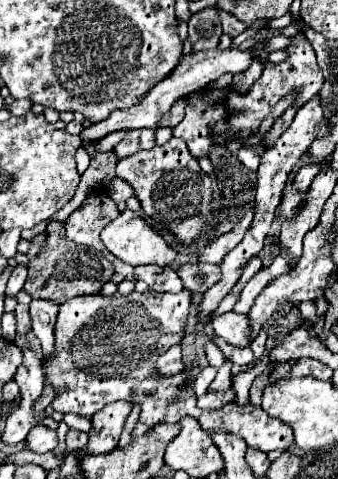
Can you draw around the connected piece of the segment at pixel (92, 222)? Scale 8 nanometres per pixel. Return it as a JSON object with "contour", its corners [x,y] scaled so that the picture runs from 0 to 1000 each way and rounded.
{"contour":[[[263,403],[257,415],[246,420],[246,428],[234,432],[234,441],[210,445],[210,453],[192,466],[198,478],[198,495],[222,507],[240,511],[269,511],[281,520],[293,520],[340,557],[340,570],[370,574],[382,587],[399,587],[393,578],[393,557],[382,549],[364,549],[352,541],[340,541],[305,511],[305,503],[293,499],[293,486],[305,482],[305,474],[328,461],[340,461],[352,449],[346,428],[317,411],[317,403]]]}

